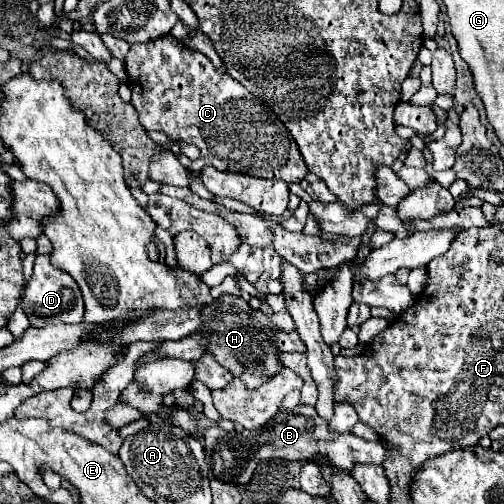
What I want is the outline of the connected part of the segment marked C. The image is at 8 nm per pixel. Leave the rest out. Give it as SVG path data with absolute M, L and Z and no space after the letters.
M172 34L154 38L152 42L144 44L130 44L130 50L124 58L124 66L128 74L128 86L132 90L132 106L140 116L140 124L146 130L162 130L172 140L194 144L200 148L202 154L196 162L188 160L182 152L178 154L178 160L188 170L198 174L202 168L214 166L226 172L238 172L258 178L278 178L286 184L300 182L308 174L308 168L304 166L304 158L300 158L294 138L282 126L278 116L268 106L264 106L264 102L252 96L240 82L230 78L226 72L216 70L204 54L186 48Z

